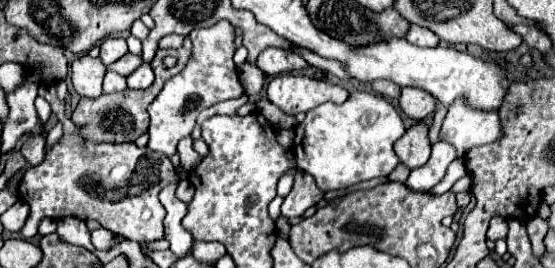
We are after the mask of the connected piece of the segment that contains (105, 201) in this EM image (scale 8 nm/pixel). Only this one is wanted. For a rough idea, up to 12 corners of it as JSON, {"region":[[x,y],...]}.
{"region":[[64,136],[28,168],[20,230],[74,216],[162,238],[170,158]]}

